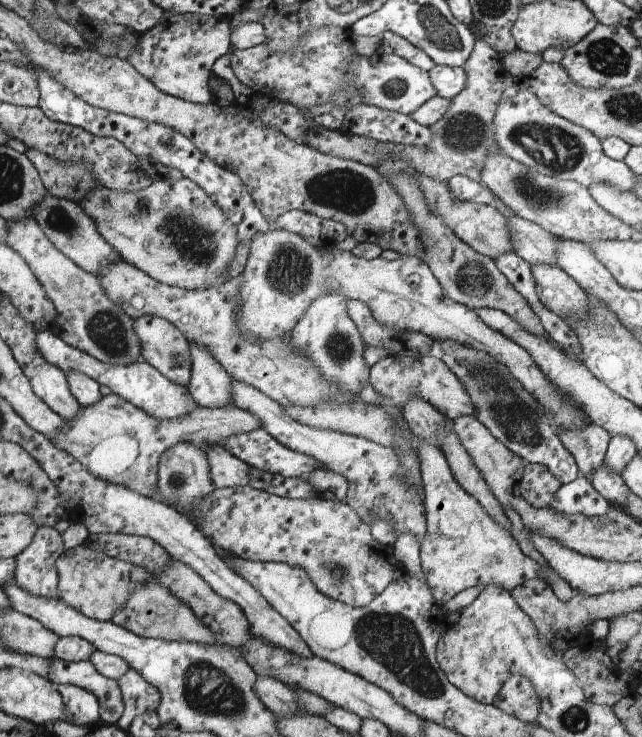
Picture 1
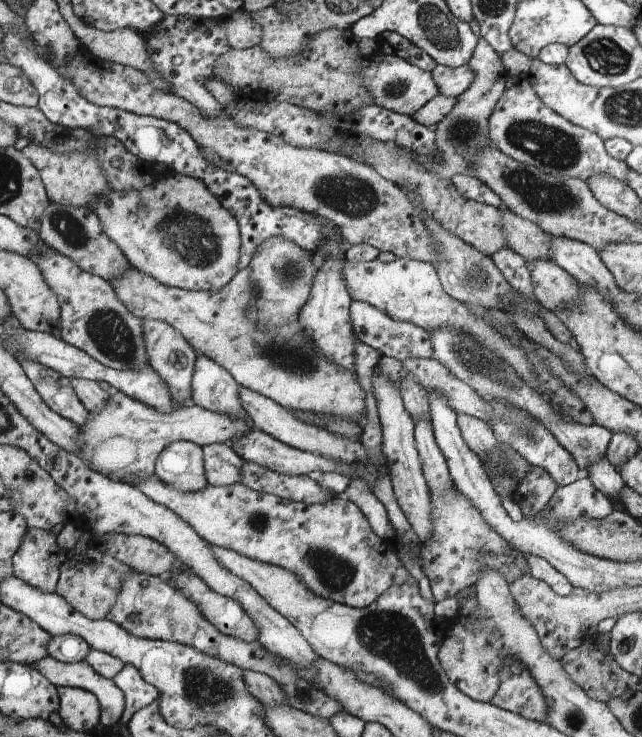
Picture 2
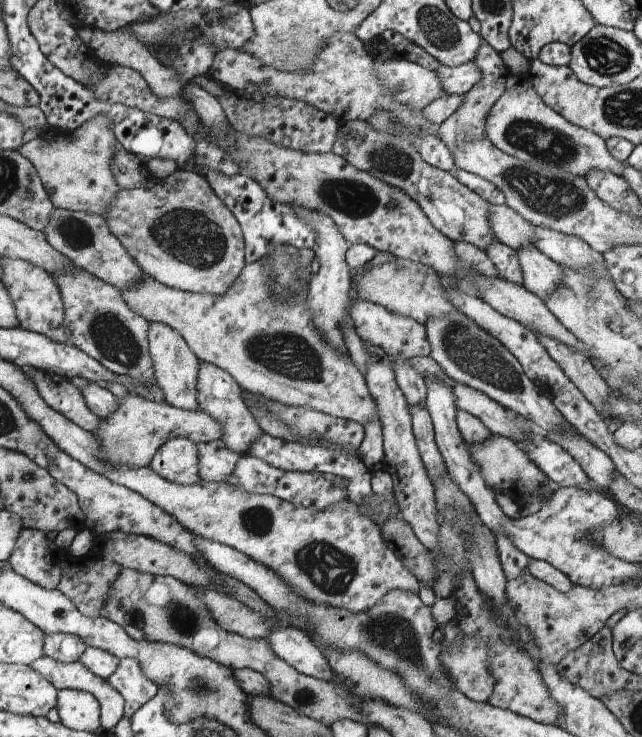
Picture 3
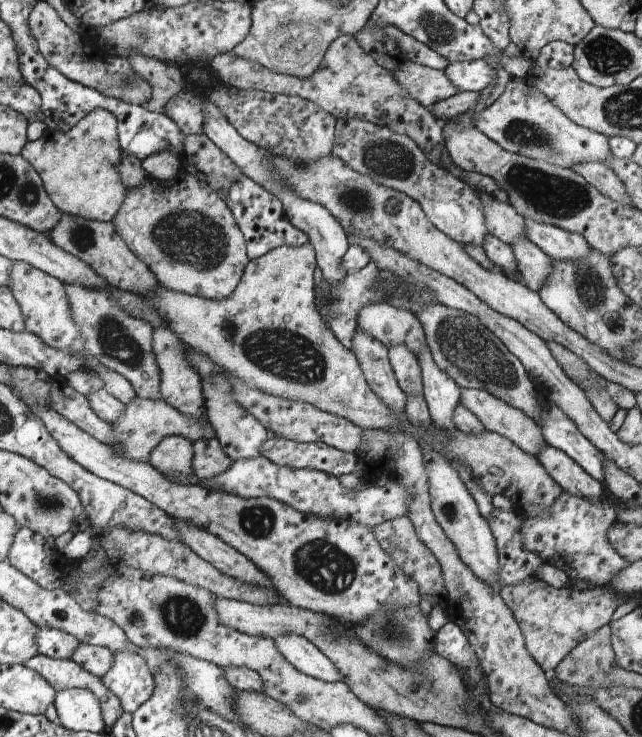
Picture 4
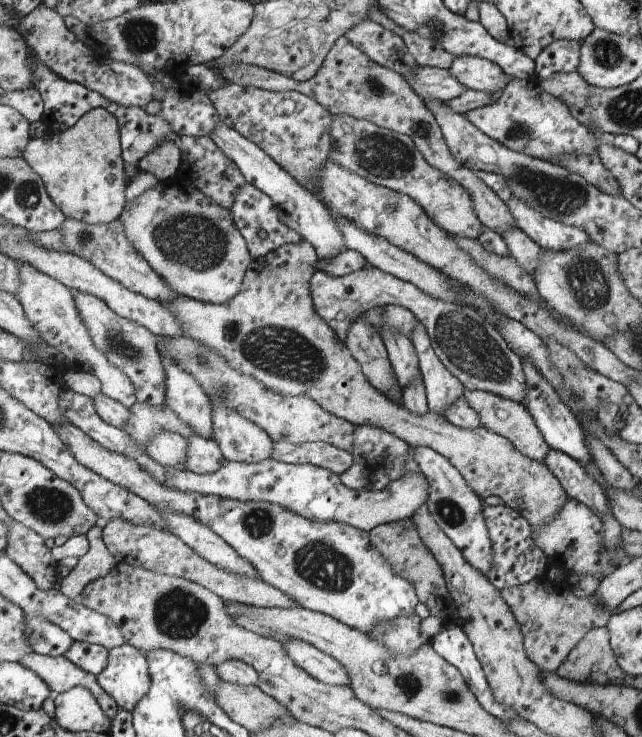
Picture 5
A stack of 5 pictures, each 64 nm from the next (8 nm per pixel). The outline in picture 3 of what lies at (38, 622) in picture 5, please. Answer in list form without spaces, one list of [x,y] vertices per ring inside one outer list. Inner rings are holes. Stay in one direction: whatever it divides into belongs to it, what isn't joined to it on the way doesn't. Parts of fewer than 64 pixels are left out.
[[[69,633],[45,634],[45,656],[59,662],[78,661],[86,648],[86,644],[78,636]]]

